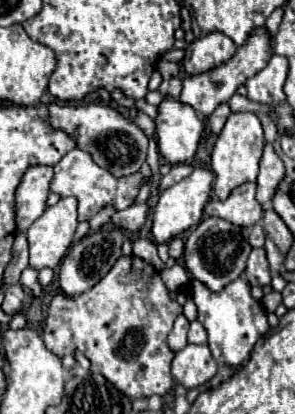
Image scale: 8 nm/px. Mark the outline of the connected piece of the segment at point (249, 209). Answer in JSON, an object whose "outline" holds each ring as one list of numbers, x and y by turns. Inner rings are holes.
{"outline":[[244,182,242,186,234,188,226,200,212,198,206,208,206,216,218,216,238,226,252,226,262,220,264,208,256,200,256,182]]}

